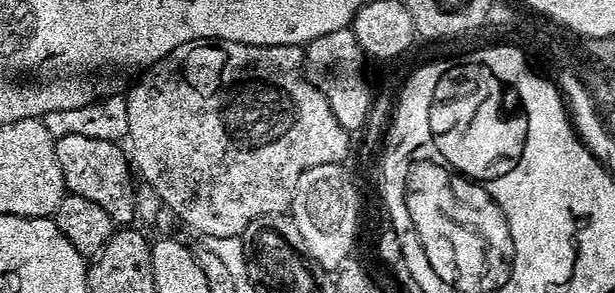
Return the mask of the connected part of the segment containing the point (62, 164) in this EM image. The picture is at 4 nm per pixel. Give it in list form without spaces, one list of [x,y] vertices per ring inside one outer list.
[[[63,136],[57,139],[55,156],[59,160],[59,168],[63,168],[63,180],[68,193],[83,196],[83,200],[99,204],[99,208],[103,208],[103,212],[111,216],[113,223],[129,224],[139,214],[138,187],[133,186],[134,171],[126,151],[124,154],[121,148],[116,142],[95,140],[95,136]]]

